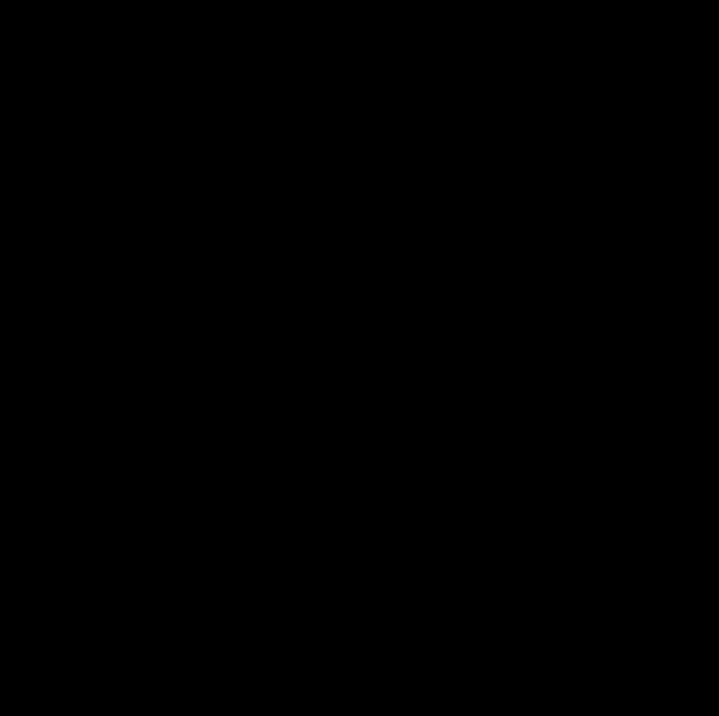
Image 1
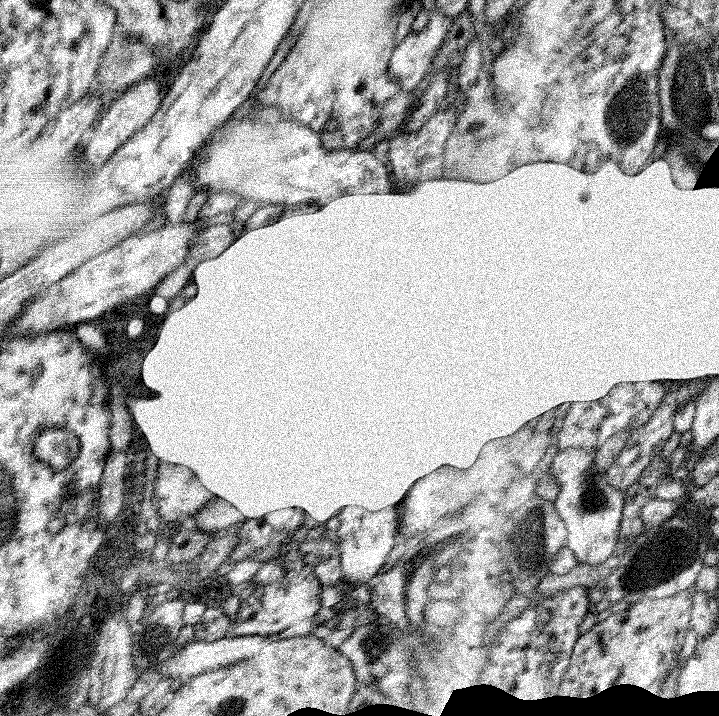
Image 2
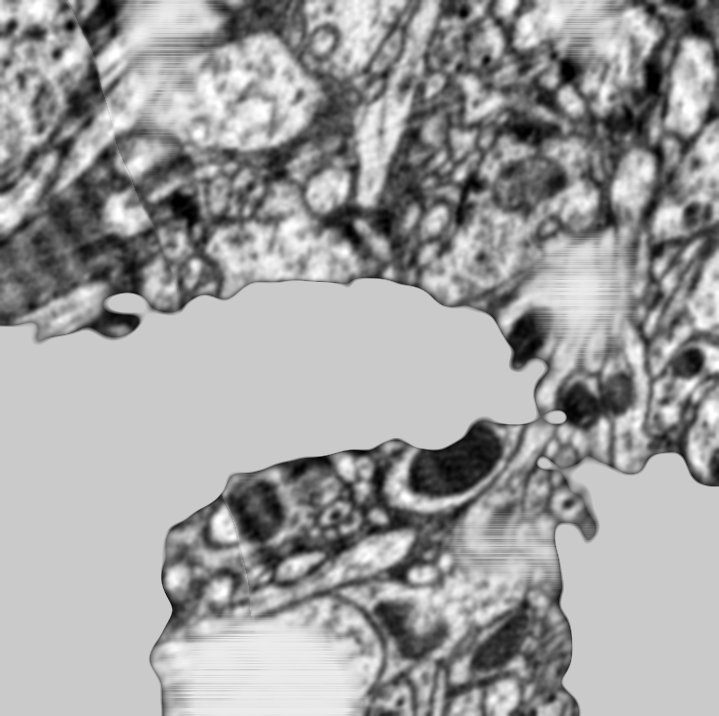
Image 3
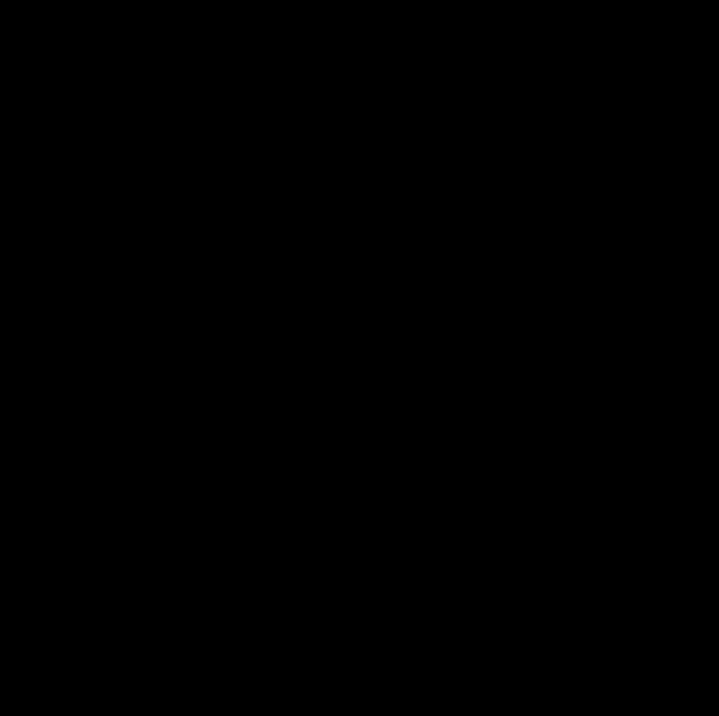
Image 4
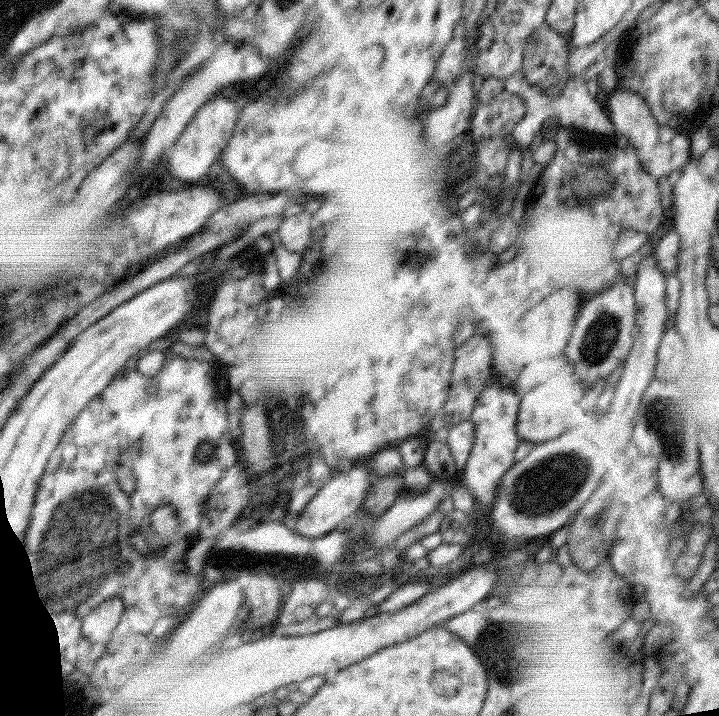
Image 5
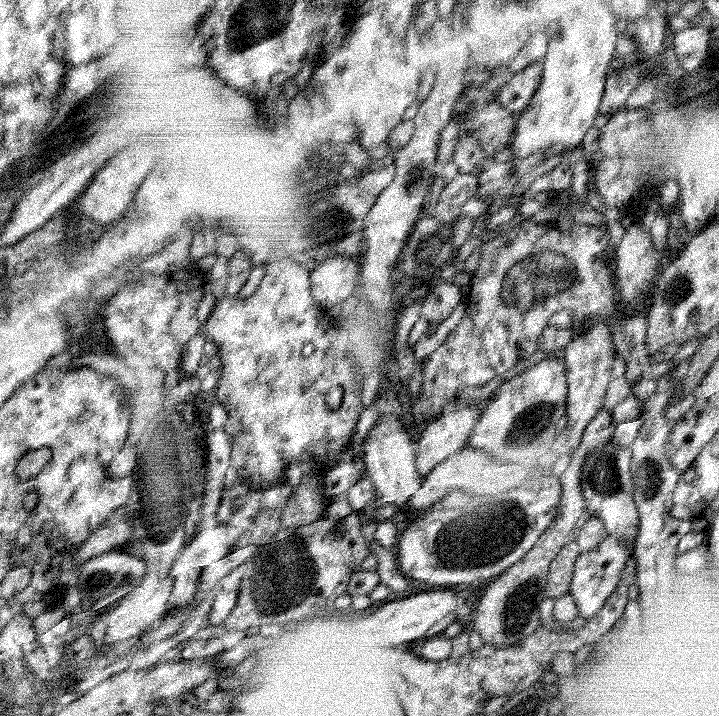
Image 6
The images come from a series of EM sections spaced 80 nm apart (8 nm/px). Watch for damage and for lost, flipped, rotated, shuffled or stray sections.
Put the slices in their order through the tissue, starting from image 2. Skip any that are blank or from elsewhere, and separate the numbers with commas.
2, 5, 3, 6

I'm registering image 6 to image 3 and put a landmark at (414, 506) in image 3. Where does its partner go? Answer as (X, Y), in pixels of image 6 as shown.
(437, 580)

